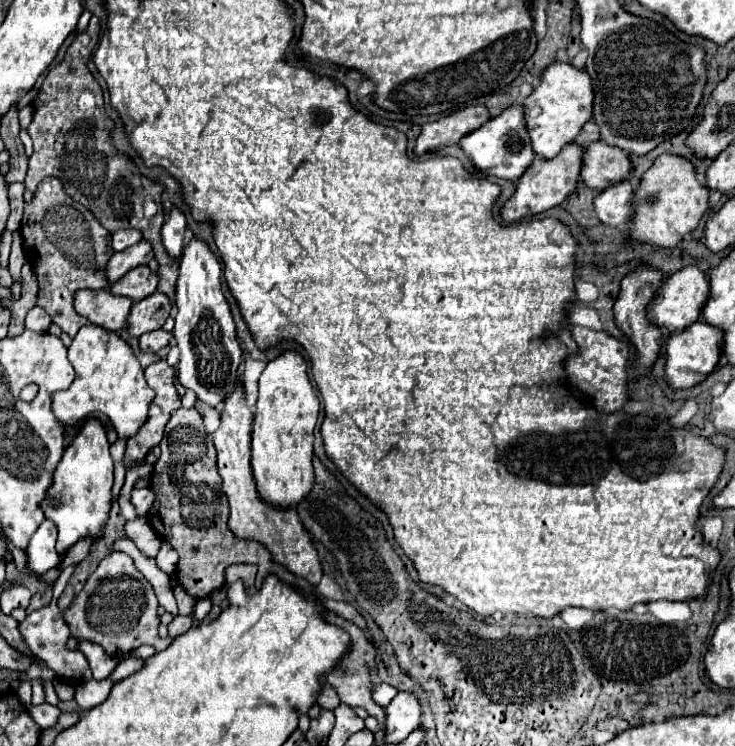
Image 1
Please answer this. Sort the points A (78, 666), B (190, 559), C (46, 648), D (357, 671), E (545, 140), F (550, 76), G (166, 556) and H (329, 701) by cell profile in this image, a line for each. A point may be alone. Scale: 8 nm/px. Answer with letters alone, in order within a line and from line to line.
A C
B
D
E F
G
H

